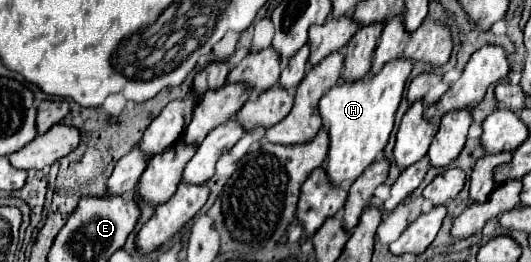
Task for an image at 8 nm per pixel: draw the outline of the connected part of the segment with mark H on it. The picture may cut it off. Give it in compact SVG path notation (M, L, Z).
M396 60L384 66L376 76L366 76L358 82L344 82L320 100L320 116L326 122L330 148L326 158L326 176L334 188L340 188L346 180L358 178L384 150L388 136L394 126L394 114L402 100L402 92L406 88L408 74L412 70L412 62Z

